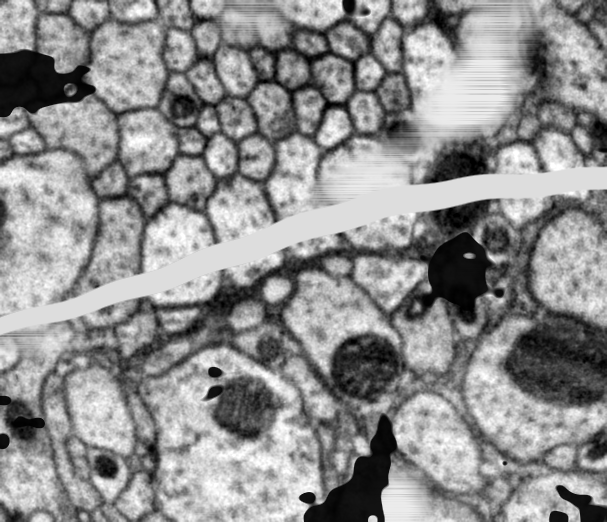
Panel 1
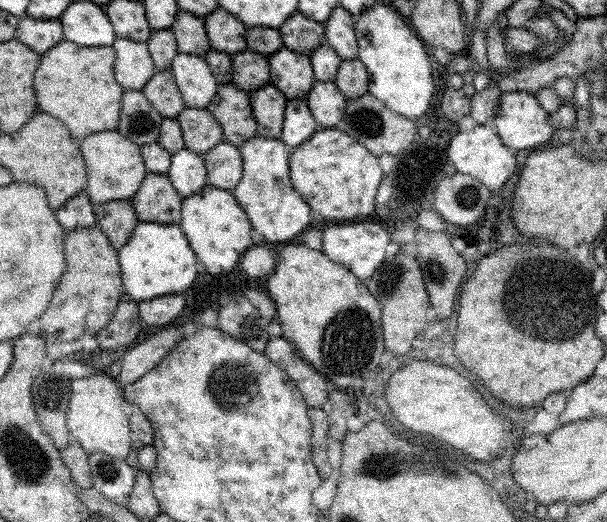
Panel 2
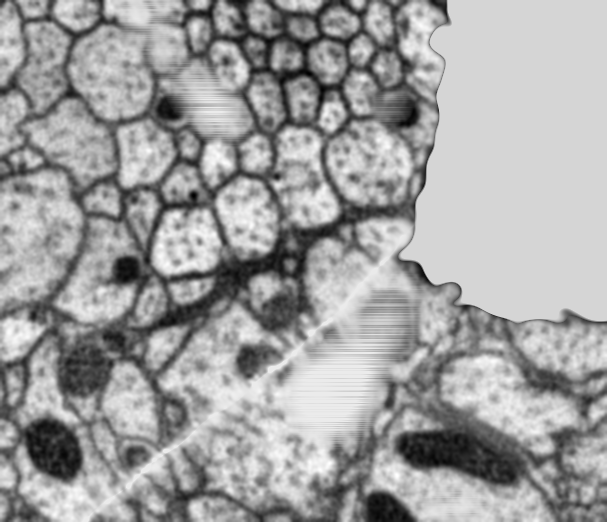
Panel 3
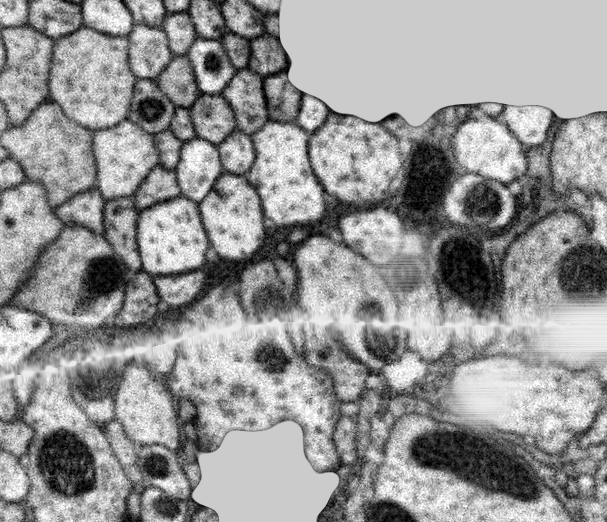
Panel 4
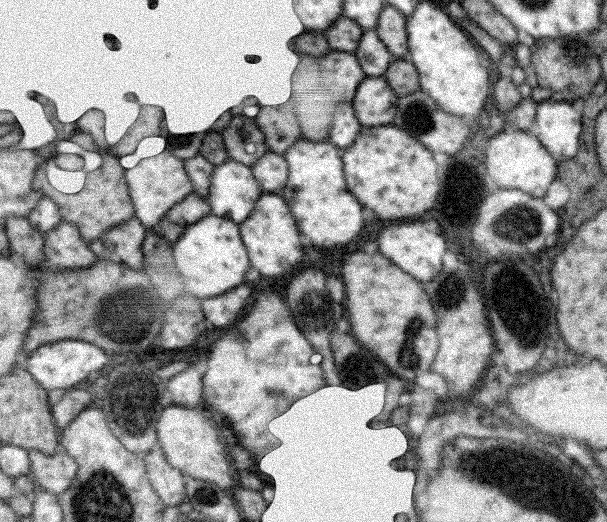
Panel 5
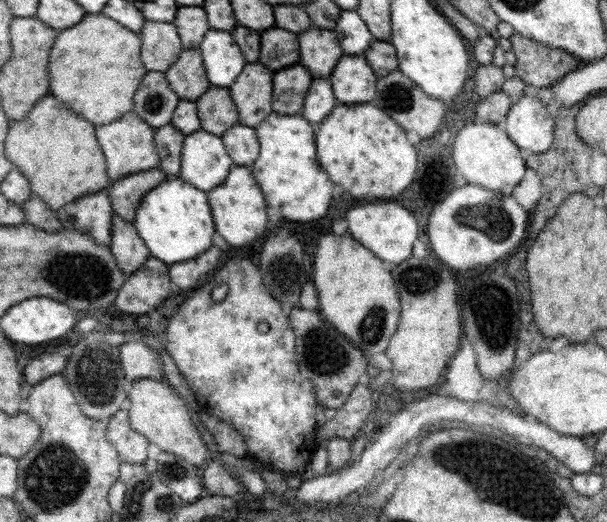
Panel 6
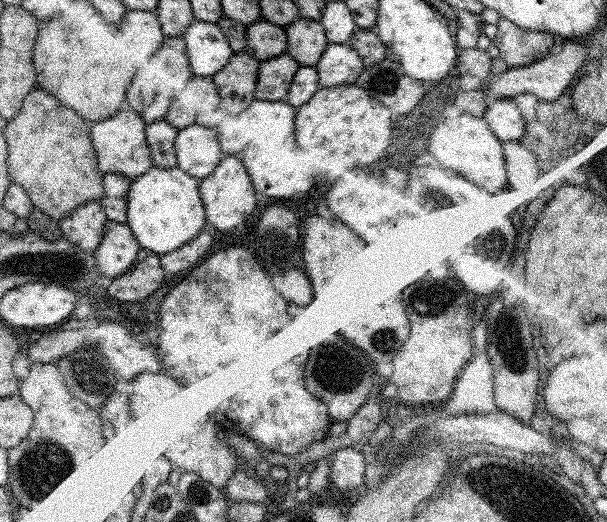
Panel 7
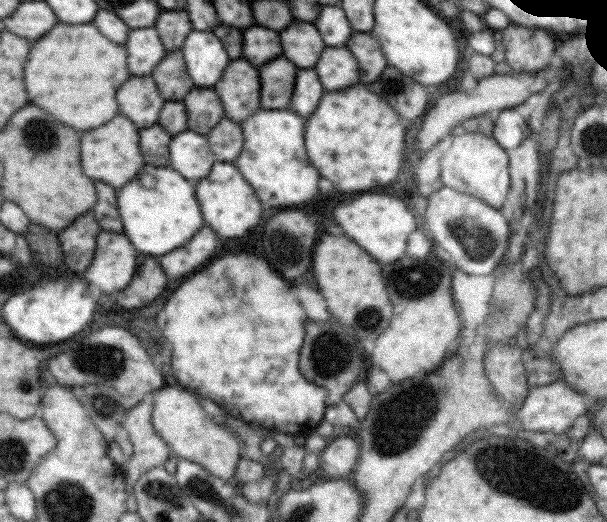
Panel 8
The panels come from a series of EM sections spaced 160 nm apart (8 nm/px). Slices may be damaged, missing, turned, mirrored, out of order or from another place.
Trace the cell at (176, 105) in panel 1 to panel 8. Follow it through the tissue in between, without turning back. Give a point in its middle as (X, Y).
(139, 99)

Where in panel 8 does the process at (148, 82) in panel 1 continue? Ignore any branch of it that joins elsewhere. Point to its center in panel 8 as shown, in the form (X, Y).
(74, 73)

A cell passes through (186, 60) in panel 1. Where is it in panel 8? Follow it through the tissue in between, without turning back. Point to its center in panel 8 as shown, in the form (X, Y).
(145, 50)

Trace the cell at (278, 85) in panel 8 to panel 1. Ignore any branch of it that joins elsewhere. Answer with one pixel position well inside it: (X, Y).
(309, 103)

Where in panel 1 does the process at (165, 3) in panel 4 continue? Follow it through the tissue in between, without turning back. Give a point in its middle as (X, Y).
(209, 0)

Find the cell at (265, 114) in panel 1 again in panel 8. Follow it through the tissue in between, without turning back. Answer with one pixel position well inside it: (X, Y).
(238, 90)

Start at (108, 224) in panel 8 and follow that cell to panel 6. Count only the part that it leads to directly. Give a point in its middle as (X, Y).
(126, 194)

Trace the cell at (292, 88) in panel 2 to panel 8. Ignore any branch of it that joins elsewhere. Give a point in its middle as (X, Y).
(302, 45)

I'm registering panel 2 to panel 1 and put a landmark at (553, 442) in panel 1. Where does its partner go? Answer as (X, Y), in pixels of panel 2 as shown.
(543, 398)

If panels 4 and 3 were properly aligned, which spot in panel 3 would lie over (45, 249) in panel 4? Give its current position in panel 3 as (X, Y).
(56, 243)

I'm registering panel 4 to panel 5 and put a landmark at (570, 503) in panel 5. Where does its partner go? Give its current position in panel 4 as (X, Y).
(531, 492)

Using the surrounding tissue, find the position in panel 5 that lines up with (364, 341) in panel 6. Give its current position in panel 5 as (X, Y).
(399, 360)

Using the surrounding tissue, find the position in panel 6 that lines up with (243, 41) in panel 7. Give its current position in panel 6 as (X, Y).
(251, 48)

